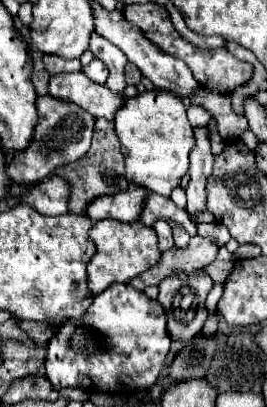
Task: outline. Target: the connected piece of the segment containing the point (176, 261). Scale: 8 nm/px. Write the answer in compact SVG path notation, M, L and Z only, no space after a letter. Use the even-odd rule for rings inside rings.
M194 236L194 238L190 238L190 244L186 248L170 248L170 250L166 250L156 266L152 266L150 270L146 270L138 278L134 278L130 284L134 288L138 288L138 290L144 290L146 286L160 284L162 278L170 276L176 270L186 270L186 272L200 270L200 268L204 268L206 264L210 264L216 258L218 248L220 246L214 240Z

